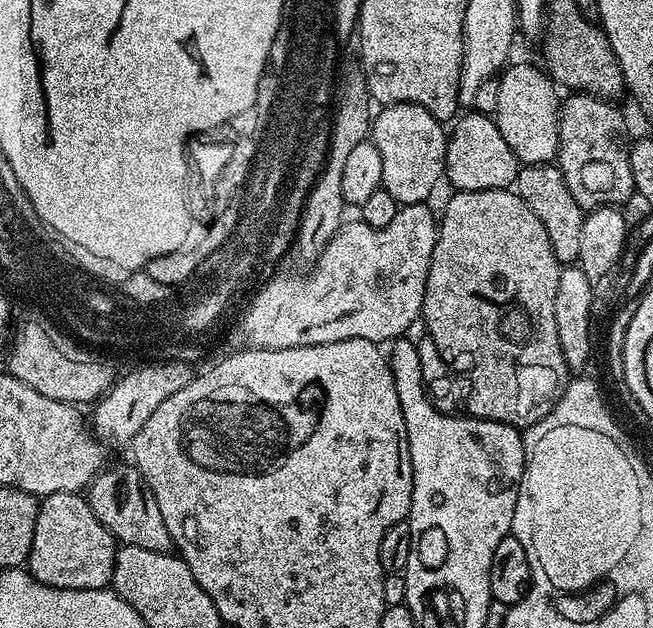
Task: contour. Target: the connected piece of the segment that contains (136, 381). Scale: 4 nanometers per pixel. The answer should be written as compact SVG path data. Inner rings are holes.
M179 360L144 362L133 368L136 368L133 372L128 372L125 376L123 373L116 383L95 401L91 409L93 412L90 424L101 441L113 440L116 444L127 445L138 434L138 430L146 426L150 414L154 414L154 410L158 410L158 406L166 402L170 394L178 394L178 390L190 383L194 375L193 369Z

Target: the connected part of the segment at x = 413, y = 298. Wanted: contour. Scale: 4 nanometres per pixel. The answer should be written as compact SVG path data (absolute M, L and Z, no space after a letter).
M427 203L405 204L397 207L394 218L390 221L390 226L375 228L365 224L363 220L353 219L353 224L349 222L341 223L340 229L330 238L330 242L320 251L311 265L312 273L309 276L288 276L285 280L269 279L269 284L257 294L252 300L252 305L244 312L244 321L240 324L240 336L244 339L243 343L249 348L297 348L298 346L314 346L315 344L325 344L326 342L342 342L350 338L362 338L363 340L375 340L377 342L395 341L403 337L404 332L415 320L421 319L424 311L424 295L426 294L426 282L428 281L428 271L430 262L434 254L434 246L438 235L438 216L428 209Z

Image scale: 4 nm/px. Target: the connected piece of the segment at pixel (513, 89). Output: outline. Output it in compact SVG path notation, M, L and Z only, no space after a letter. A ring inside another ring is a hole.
M514 64L503 73L500 80L498 102L494 113L496 124L500 127L502 138L506 138L506 146L510 146L510 150L521 165L555 161L560 150L562 107L561 97L556 97L557 85L532 64Z

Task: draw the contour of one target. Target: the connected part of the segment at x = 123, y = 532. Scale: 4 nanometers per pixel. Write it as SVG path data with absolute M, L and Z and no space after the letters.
M134 466L112 467L105 467L86 489L87 502L94 510L98 522L102 522L102 526L106 526L106 530L110 530L110 534L115 536L121 545L129 544L147 550L171 553L174 545L170 530L166 530L166 522L162 522L158 502L140 477L140 471Z

